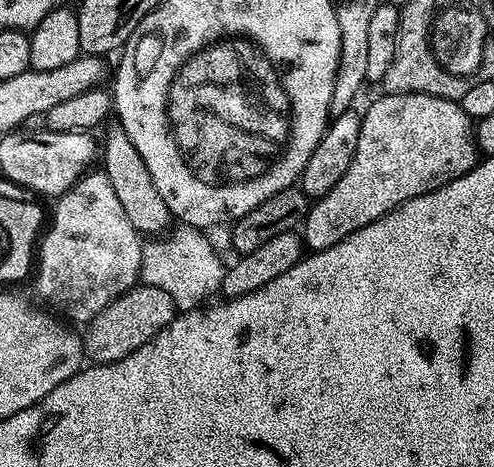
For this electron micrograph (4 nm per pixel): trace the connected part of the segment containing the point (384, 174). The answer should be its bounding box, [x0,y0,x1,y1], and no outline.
[302,93,478,252]

